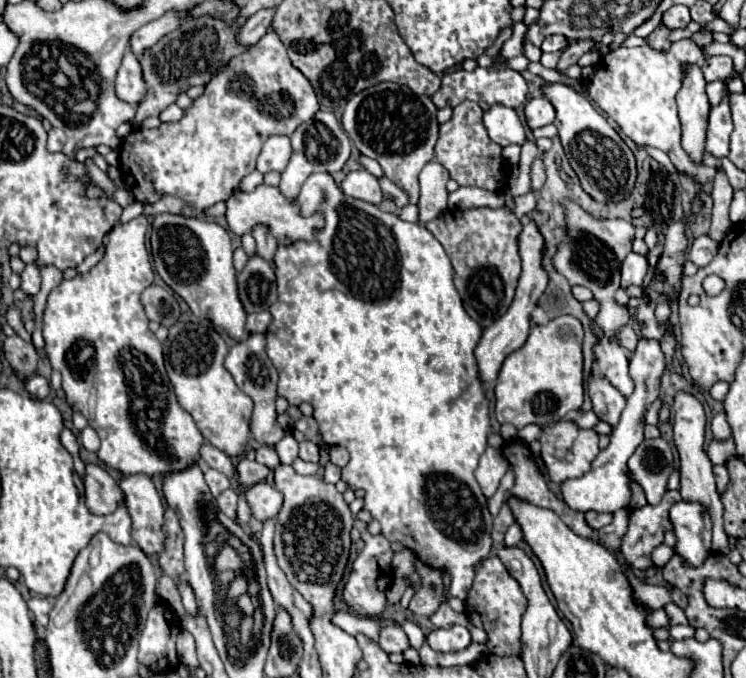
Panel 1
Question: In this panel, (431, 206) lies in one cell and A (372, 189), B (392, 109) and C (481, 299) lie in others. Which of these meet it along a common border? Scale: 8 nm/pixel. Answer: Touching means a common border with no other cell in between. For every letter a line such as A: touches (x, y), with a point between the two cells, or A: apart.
A: apart
B: touches (418, 180)
C: touches (436, 217)

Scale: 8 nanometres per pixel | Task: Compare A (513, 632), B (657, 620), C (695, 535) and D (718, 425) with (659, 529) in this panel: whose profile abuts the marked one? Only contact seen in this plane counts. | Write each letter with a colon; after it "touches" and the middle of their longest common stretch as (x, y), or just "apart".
A: apart
B: apart
C: touches (669, 513)
D: apart

